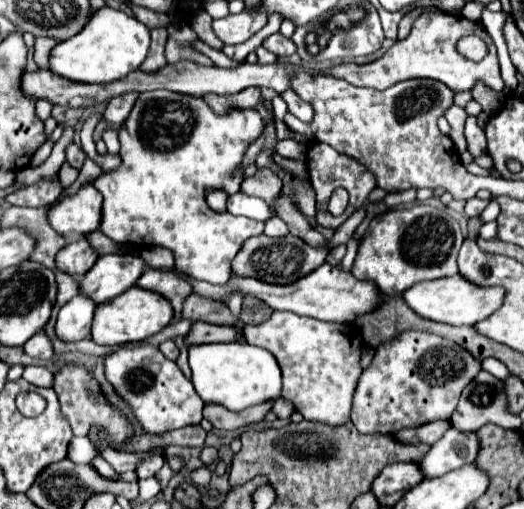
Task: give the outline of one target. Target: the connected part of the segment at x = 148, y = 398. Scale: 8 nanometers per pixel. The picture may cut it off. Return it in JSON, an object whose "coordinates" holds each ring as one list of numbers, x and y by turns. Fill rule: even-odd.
{"coordinates":[[156,347,118,349,106,359,104,373,114,391,128,403,140,427,150,435,162,435,202,421,204,401,196,395,192,381,186,379,180,367,166,359]]}

